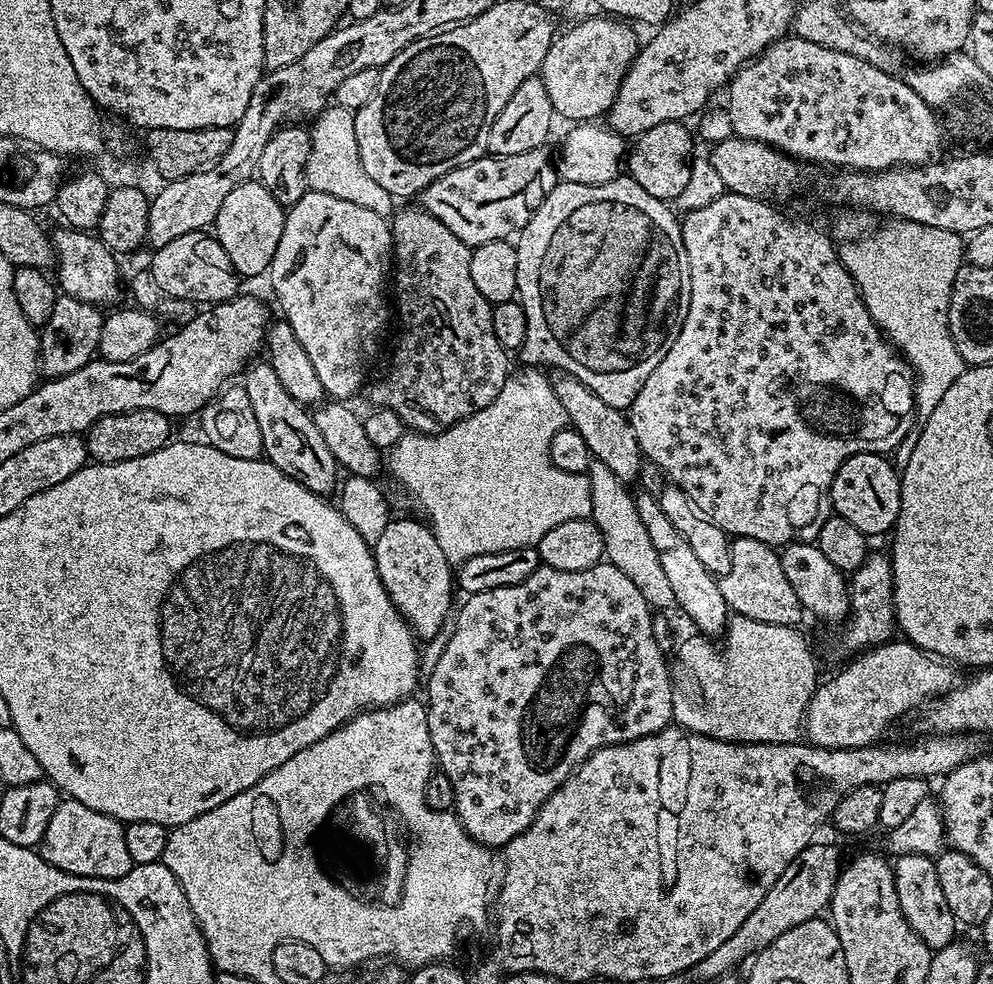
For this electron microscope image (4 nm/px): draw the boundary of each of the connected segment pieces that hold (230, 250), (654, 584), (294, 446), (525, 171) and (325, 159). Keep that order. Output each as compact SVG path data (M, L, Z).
M253 178L242 182L242 186L234 186L230 194L222 201L222 210L218 210L218 218L214 225L216 240L224 251L223 259L227 261L233 272L241 277L260 276L272 267L274 250L278 250L278 238L282 238L284 229L285 205L277 202L274 194Z
M593 460L586 473L590 482L591 519L598 526L604 539L604 555L607 563L618 566L638 590L642 590L642 598L653 609L677 607L674 590L666 573L662 570L662 562L658 562L658 550L654 550L654 542L650 542L650 534L646 534L646 526L642 526L642 518L638 518L636 496L630 491L629 485L623 484L610 471L610 466L601 460Z
M266 360L250 364L243 375L242 386L257 417L265 459L312 493L326 496L328 492L334 492L337 462L327 449L318 426L314 425L311 413L287 393L272 364Z
M547 147L526 150L526 154L510 154L509 156L494 156L485 154L479 156L461 168L455 168L428 185L422 193L422 207L430 215L438 218L442 226L446 226L459 240L470 246L485 244L491 240L506 240L513 234L518 234L530 222L530 218L542 206L546 194L554 190L558 183L558 168L548 161Z
M339 106L325 107L310 124L310 154L306 162L304 178L307 187L313 192L334 194L334 198L346 198L346 202L354 202L354 206L366 206L366 210L374 210L374 214L385 218L394 212L393 196L370 174L366 174L366 166L362 166L362 158L358 154L358 138L354 134L356 117L353 109Z

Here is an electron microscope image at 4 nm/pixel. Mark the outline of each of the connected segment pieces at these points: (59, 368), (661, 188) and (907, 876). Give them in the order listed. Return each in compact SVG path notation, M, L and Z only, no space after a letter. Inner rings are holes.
M57 295L54 310L47 322L42 325L42 331L39 333L39 371L48 378L65 376L74 374L74 370L90 363L100 350L104 317L105 313L95 304L80 302L73 296Z
M683 121L662 122L653 129L644 131L633 141L633 148L626 156L626 170L632 180L638 182L646 194L665 202L677 201L690 180L692 153L691 129Z
M910 853L895 857L892 864L894 886L898 890L898 902L902 906L902 914L906 922L926 942L926 946L933 950L944 948L957 939L958 925L954 914L950 914L950 906L946 897L942 895L942 886L938 883L938 870L933 857L922 853Z

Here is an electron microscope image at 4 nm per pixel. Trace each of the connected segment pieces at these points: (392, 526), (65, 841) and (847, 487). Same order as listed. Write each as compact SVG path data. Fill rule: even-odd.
M389 519L386 530L382 530L382 538L374 545L374 555L378 578L412 629L413 636L424 642L434 638L434 634L442 630L442 622L446 622L453 611L454 568L446 554L442 554L442 546L438 546L438 538L431 527L416 520Z
M71 798L61 799L60 805L50 814L50 823L46 825L46 834L38 845L40 857L58 870L66 870L70 874L78 874L86 878L122 878L134 867L130 854L126 851L125 825L112 816L102 814L98 810L90 810L90 806L82 806L82 802Z
M863 452L846 458L838 474L834 474L832 510L869 538L883 532L891 533L900 513L900 472L897 465L879 452Z

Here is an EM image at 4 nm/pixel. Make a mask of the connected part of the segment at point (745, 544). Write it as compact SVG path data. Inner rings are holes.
M735 537L728 551L730 570L719 577L722 598L726 598L729 609L737 616L754 618L754 622L770 622L770 626L796 626L806 616L794 586L790 586L786 573L782 571L779 551L756 538Z

